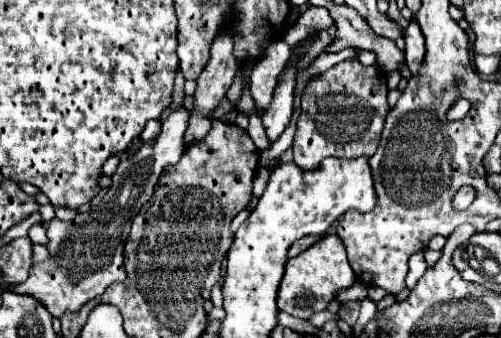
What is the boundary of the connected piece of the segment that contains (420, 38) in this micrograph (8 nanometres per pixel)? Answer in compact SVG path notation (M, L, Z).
M412 21L404 31L404 41L406 41L404 49L406 65L412 71L412 75L416 75L424 59L424 35L420 33L420 25L416 25L416 21Z

